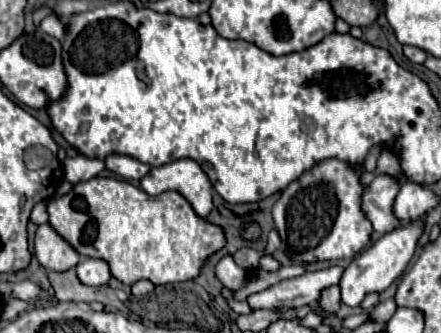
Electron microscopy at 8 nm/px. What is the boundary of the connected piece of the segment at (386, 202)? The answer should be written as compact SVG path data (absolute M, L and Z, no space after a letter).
M368 173L362 177L370 189L364 193L364 211L370 217L376 233L388 233L400 227L400 219L394 215L394 199L400 191L396 177L388 173Z

